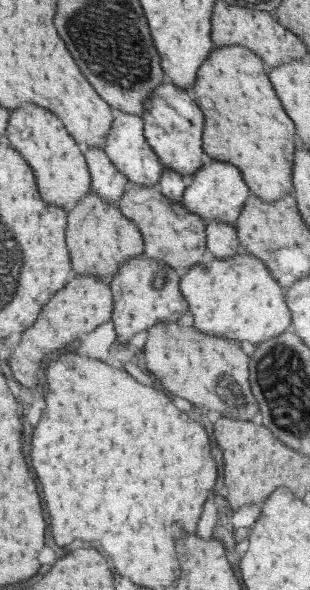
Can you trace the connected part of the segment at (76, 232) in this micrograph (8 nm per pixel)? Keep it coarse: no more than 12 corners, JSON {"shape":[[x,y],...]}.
{"shape":[[97,194],[68,212],[76,274],[114,278],[140,229]]}

